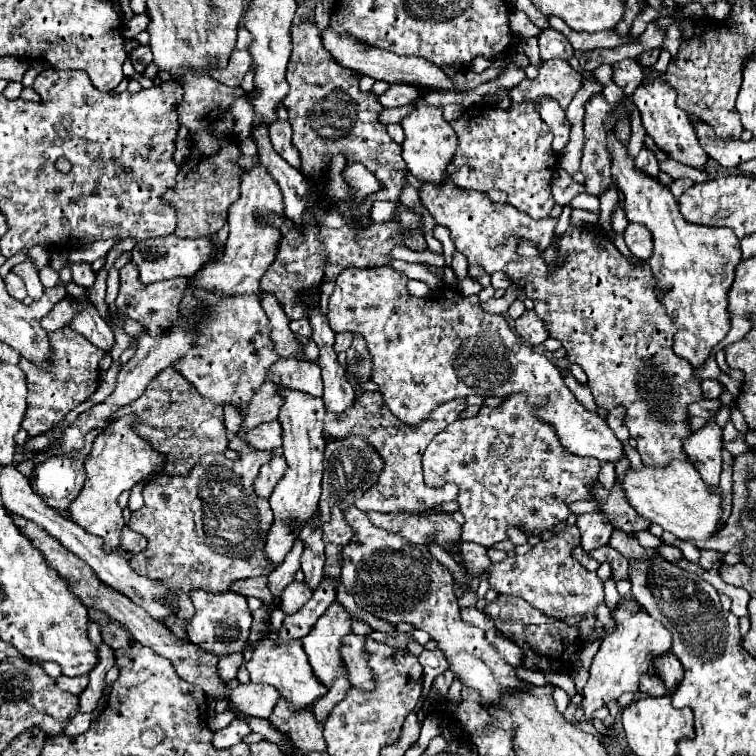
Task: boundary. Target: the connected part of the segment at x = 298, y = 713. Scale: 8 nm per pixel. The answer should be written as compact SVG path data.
M280 698L274 706L270 722L278 726L282 732L290 736L294 746L300 752L324 752L326 742L322 736L322 728L318 726L314 714L310 710L290 710L290 702Z

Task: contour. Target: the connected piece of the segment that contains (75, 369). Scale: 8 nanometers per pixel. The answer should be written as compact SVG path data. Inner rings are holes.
M68 326L50 332L50 346L54 348L54 370L38 370L38 366L34 366L32 362L26 362L24 358L20 360L22 372L26 374L28 382L28 410L26 418L22 420L22 428L30 436L46 434L70 410L88 400L100 384L98 362L104 356L104 350L98 350L98 346L92 346L86 338L82 338L82 334Z

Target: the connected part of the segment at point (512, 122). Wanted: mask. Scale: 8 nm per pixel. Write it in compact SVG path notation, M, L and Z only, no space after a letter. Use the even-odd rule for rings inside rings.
M534 80L524 82L524 90L526 90L524 102L516 104L512 100L512 106L508 110L502 110L494 104L476 104L476 106L464 110L464 114L460 118L452 120L450 126L454 128L454 132L458 136L458 150L456 150L454 162L450 162L448 176L460 188L470 188L470 190L478 190L478 192L488 192L492 188L502 190L508 194L508 204L512 204L520 212L526 212L532 218L546 218L554 206L554 198L550 192L550 180L552 180L558 156L552 150L553 135L538 114L538 98L548 94L550 90L544 82L540 82L538 88L540 90L536 90Z

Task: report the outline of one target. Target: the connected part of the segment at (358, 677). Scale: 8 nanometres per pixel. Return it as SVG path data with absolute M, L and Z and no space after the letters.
M350 634L346 638L346 646L342 646L342 658L346 658L346 668L350 674L350 682L354 688L360 688L364 692L374 690L374 672L368 666L368 654L364 650L364 636Z

